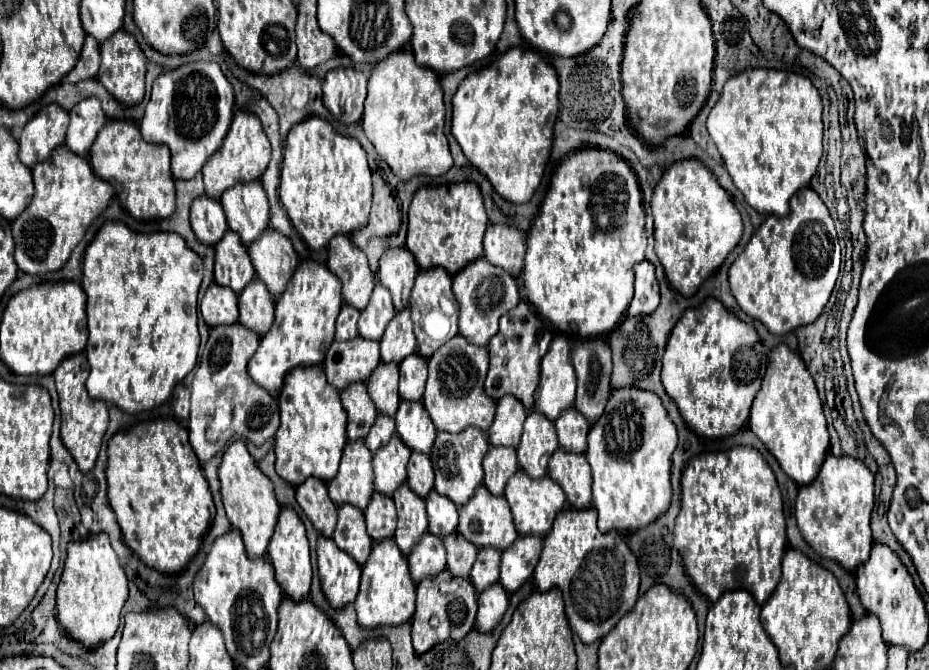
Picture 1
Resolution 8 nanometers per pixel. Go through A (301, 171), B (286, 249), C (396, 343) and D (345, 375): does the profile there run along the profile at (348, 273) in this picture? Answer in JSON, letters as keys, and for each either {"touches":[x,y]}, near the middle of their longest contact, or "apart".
{"A":{"touches":[336,235]},"B":"apart","C":"apart","D":"apart"}

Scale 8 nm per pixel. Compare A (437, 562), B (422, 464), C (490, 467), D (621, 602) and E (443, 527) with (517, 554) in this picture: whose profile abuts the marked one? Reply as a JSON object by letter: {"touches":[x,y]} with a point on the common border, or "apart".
{"A":"apart","B":"apart","C":"apart","D":{"touches":[540,552]},"E":"apart"}

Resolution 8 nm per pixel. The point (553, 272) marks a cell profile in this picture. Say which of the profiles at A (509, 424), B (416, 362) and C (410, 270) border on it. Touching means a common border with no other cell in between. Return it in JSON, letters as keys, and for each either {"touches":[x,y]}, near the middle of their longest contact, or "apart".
{"A":"apart","B":"apart","C":"apart"}

